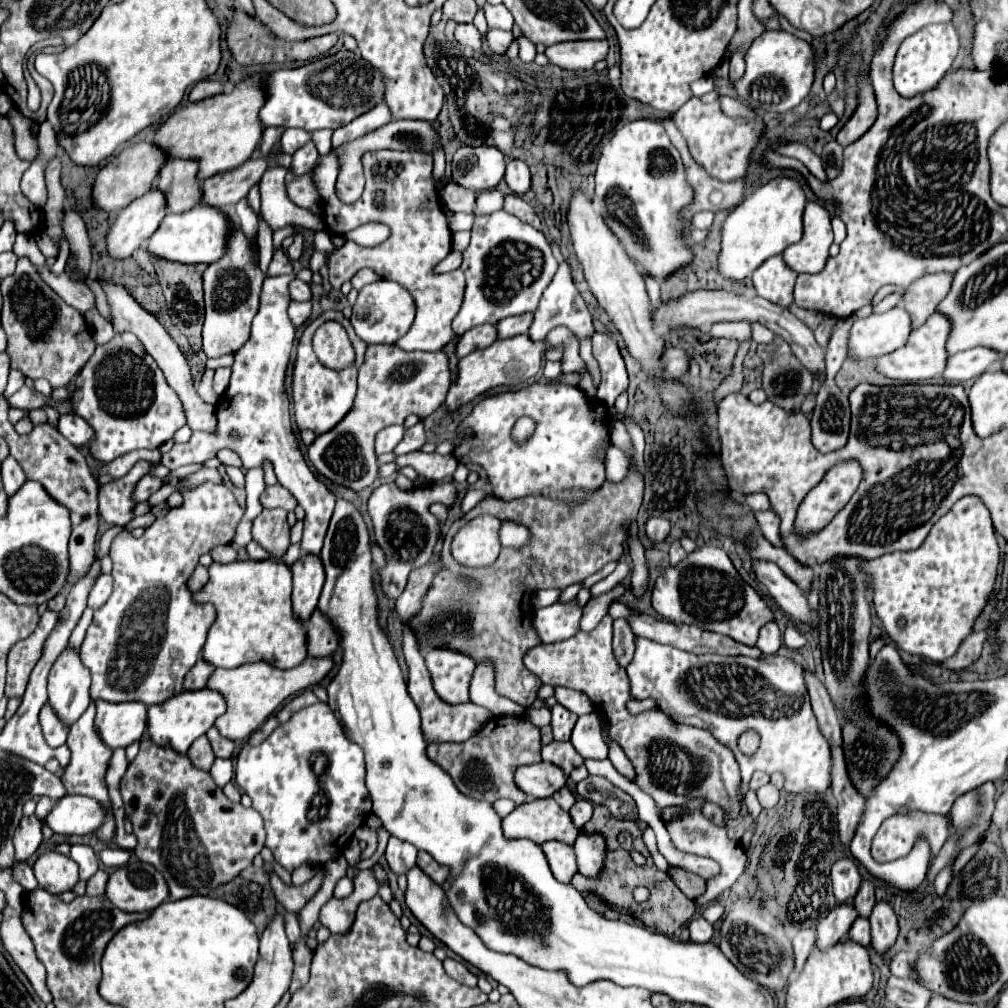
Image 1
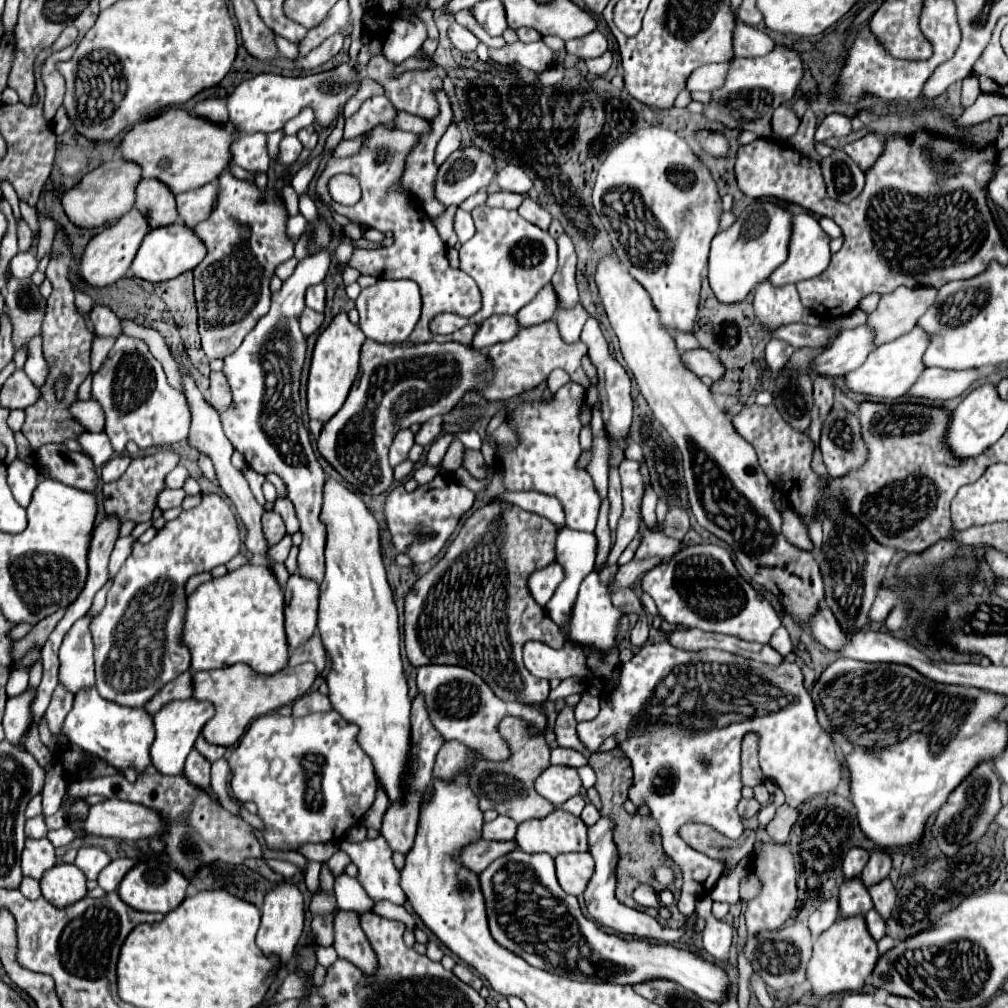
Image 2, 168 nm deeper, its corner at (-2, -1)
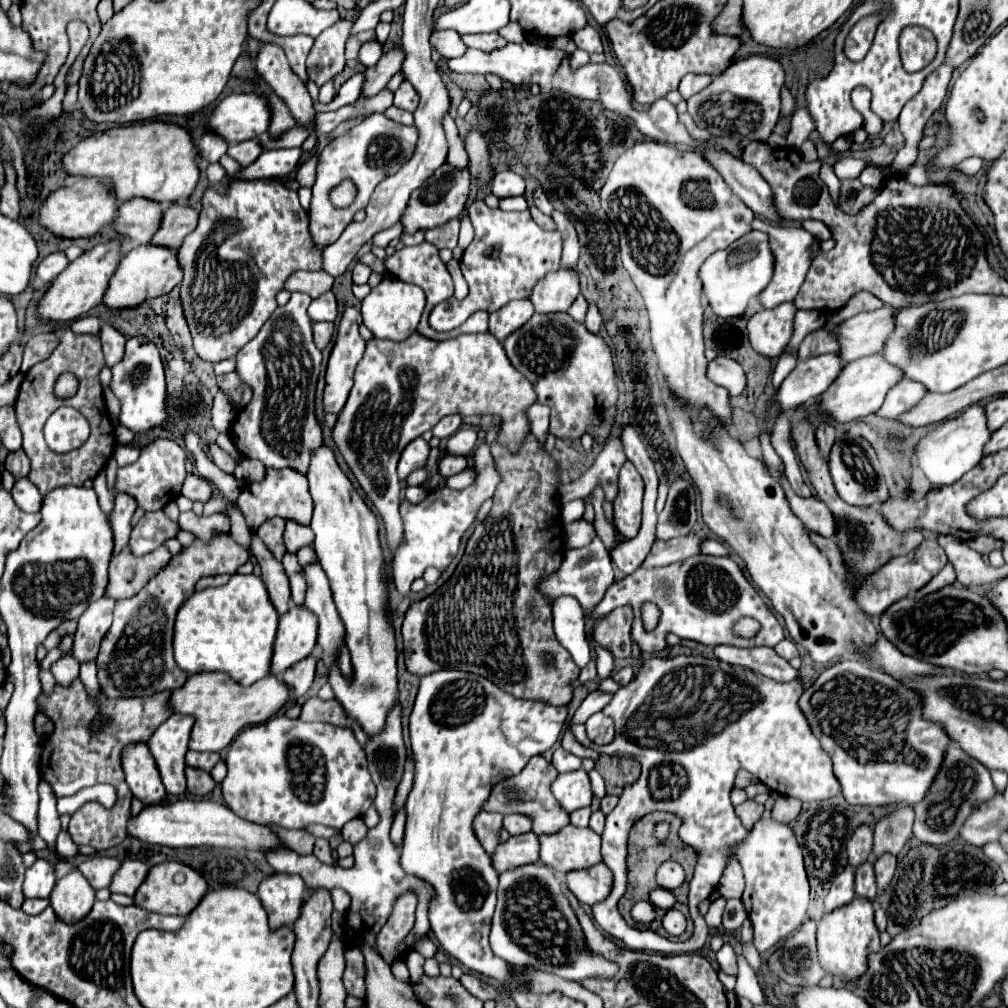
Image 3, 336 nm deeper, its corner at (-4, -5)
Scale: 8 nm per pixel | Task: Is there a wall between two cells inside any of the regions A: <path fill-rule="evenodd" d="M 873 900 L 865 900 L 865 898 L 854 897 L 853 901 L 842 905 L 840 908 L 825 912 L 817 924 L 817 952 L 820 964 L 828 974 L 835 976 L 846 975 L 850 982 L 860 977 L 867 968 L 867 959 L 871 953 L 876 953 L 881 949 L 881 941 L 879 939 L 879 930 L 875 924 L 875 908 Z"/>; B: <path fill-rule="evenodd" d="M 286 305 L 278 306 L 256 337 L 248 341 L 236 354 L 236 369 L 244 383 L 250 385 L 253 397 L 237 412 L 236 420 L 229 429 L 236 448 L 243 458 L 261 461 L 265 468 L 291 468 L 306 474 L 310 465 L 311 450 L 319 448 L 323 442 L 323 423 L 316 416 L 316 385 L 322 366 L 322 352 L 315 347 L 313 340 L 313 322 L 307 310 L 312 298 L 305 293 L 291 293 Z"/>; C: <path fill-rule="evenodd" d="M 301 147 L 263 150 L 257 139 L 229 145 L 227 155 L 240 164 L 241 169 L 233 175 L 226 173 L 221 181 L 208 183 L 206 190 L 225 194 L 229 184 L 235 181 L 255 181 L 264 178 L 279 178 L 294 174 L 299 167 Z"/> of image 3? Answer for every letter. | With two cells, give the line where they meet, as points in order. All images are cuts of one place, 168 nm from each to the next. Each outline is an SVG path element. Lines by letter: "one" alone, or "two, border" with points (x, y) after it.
A: one
B: one
C: two, border (263, 150), (249, 164), (242, 166)

